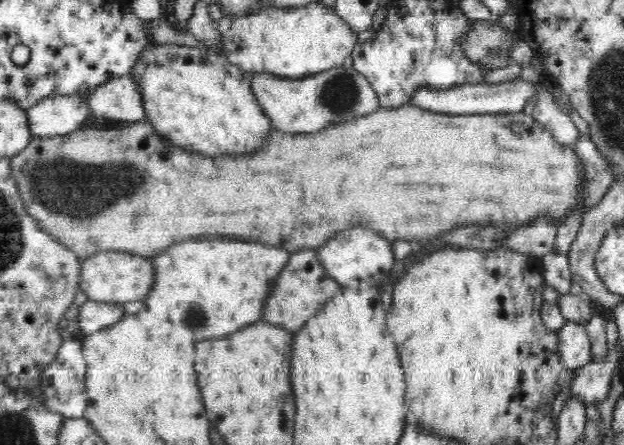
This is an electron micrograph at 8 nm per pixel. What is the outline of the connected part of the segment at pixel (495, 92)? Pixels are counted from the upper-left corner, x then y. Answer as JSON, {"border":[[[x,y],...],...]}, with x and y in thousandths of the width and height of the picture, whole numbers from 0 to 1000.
{"border":[[[764,187],[750,189],[744,196],[724,196],[723,202],[699,204],[676,200],[659,213],[657,236],[673,240],[683,249],[715,254],[718,258],[756,258],[756,256],[819,256],[837,252],[843,227],[856,218],[856,200],[846,187],[796,189]]]}

